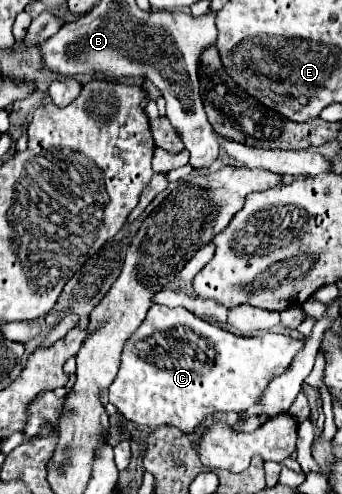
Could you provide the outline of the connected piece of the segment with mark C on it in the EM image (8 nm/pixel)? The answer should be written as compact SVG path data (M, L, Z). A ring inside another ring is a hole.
M152 305L146 319L126 341L118 375L108 387L108 399L126 421L146 427L174 425L194 433L198 425L218 411L246 411L266 385L286 371L304 339L266 333L238 337L222 327L210 325L190 311Z

